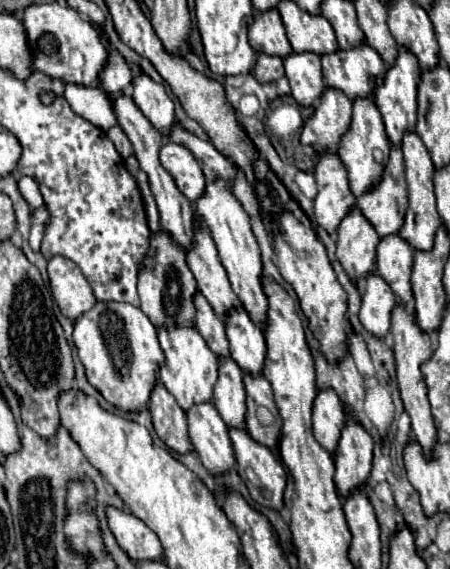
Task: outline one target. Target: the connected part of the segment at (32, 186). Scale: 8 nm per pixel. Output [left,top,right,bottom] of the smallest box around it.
[18,177,44,209]

